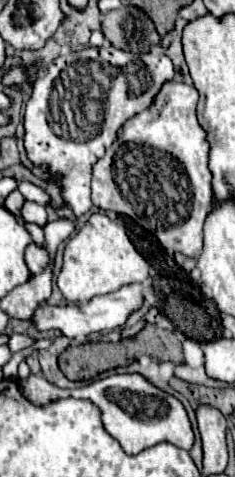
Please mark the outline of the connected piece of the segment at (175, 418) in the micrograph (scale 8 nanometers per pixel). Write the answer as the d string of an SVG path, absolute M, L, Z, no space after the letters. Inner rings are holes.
M30 375L27 379L22 379L20 385L26 397L30 397L30 401L36 405L44 405L62 397L82 397L96 403L102 411L106 431L122 445L126 455L138 455L140 451L154 447L162 441L168 441L186 451L194 443L194 431L182 403L148 383L142 375L110 375L106 379L92 381L80 389L61 389L46 381L42 375Z

